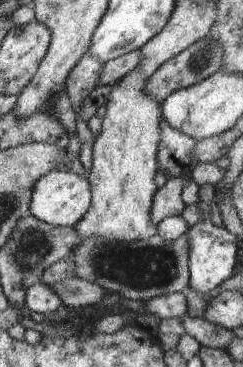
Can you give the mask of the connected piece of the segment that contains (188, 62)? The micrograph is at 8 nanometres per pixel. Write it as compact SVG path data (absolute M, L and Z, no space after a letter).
M210 35L205 36L205 39L199 40L199 42L187 48L184 52L157 68L157 72L145 84L145 94L161 104L173 92L194 86L201 80L211 76L211 74L220 71L221 62L223 62L223 52L223 46L221 46L219 40L214 41Z

